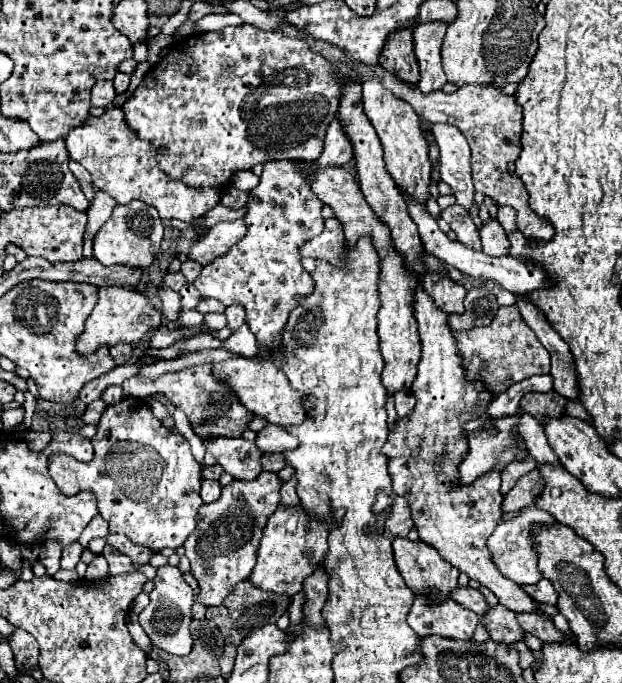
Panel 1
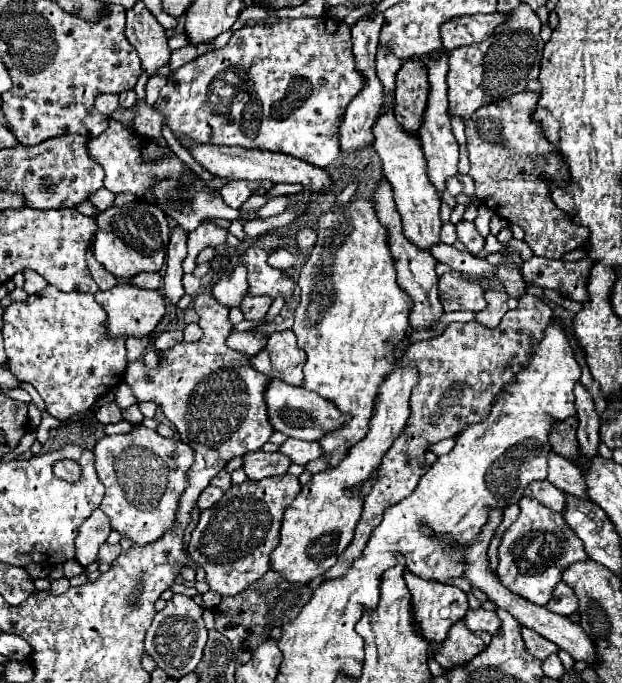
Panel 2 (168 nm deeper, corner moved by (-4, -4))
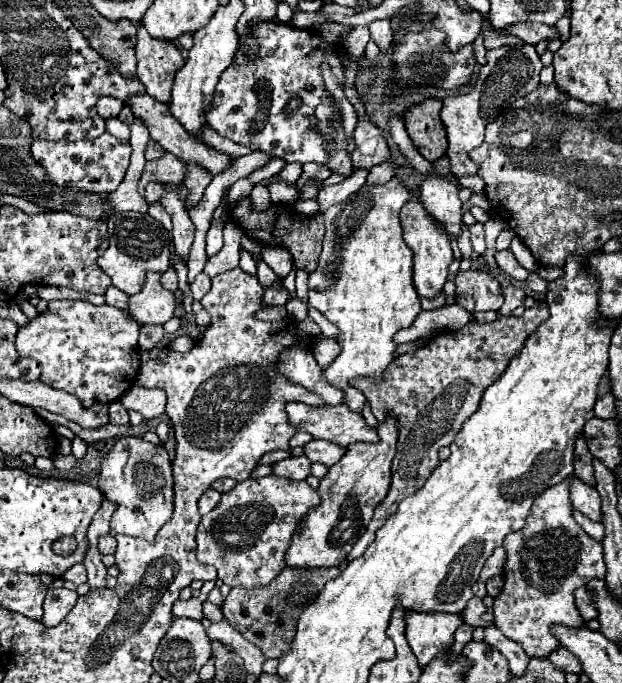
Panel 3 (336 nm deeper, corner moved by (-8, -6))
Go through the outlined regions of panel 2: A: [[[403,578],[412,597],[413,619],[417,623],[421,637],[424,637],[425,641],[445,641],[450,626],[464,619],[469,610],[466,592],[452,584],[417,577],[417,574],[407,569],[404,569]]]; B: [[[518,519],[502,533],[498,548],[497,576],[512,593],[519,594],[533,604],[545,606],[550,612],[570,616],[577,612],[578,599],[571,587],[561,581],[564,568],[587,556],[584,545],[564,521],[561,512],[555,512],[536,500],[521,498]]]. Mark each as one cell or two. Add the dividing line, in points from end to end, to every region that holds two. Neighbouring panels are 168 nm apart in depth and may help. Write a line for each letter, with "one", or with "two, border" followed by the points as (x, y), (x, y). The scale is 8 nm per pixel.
A: one
B: two, border (561, 581), (551, 591), (546, 605)

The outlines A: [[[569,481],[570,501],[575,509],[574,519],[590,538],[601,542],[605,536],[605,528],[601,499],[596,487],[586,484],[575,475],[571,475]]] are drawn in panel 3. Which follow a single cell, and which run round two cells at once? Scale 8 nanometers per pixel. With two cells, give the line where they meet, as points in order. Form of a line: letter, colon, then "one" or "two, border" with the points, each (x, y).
A: two, border (575, 510), (577, 509), (588, 518), (602, 523)

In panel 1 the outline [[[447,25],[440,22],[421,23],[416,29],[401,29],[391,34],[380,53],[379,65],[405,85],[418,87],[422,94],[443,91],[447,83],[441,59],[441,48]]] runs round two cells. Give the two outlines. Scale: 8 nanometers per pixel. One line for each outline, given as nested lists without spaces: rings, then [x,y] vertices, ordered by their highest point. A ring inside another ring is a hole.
[[[440,22],[421,23],[413,29],[414,53],[421,75],[417,87],[425,96],[443,91],[447,83],[441,59],[446,31],[447,25]]]
[[[401,29],[388,37],[379,65],[405,85],[417,87],[421,75],[414,53],[413,29]]]

